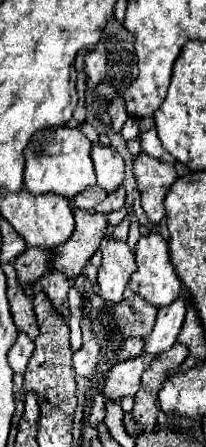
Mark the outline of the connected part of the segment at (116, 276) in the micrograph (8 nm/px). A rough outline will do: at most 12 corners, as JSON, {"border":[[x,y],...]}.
{"border":[[101,241],[99,293],[119,303],[137,269],[127,243]]}

